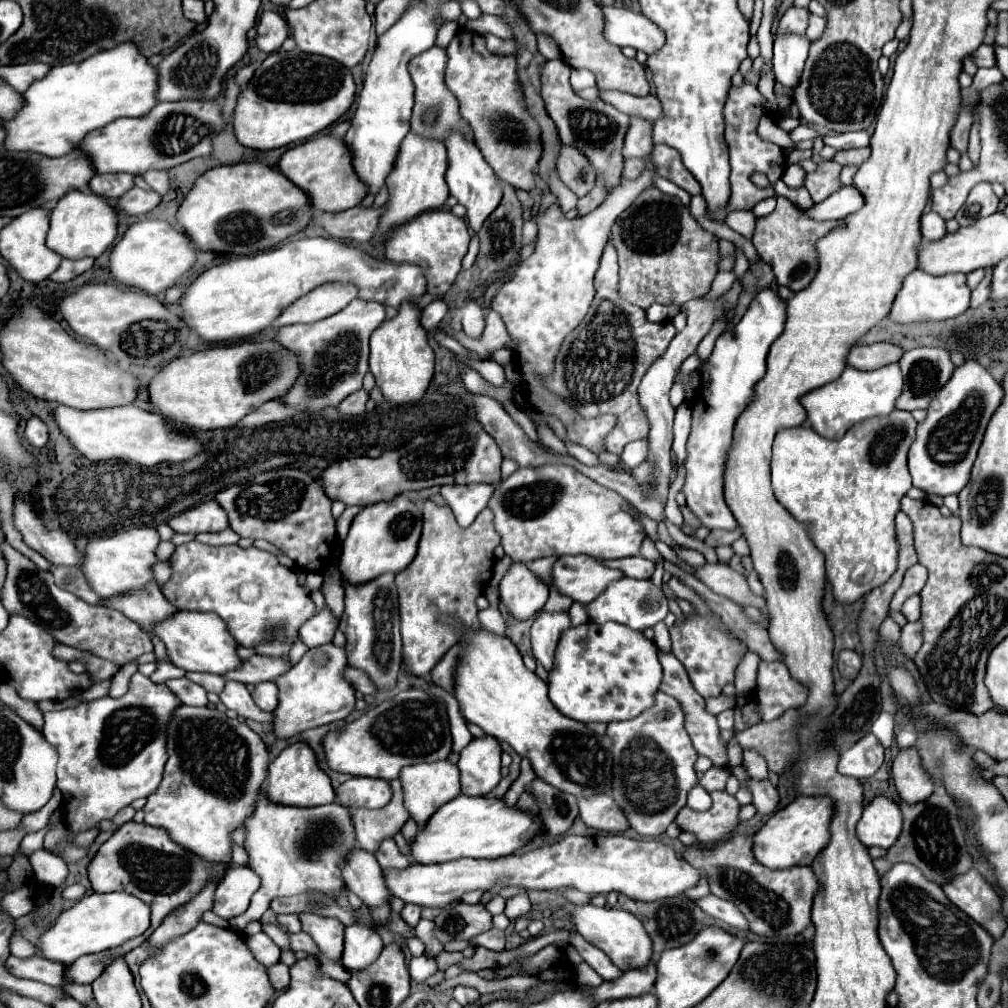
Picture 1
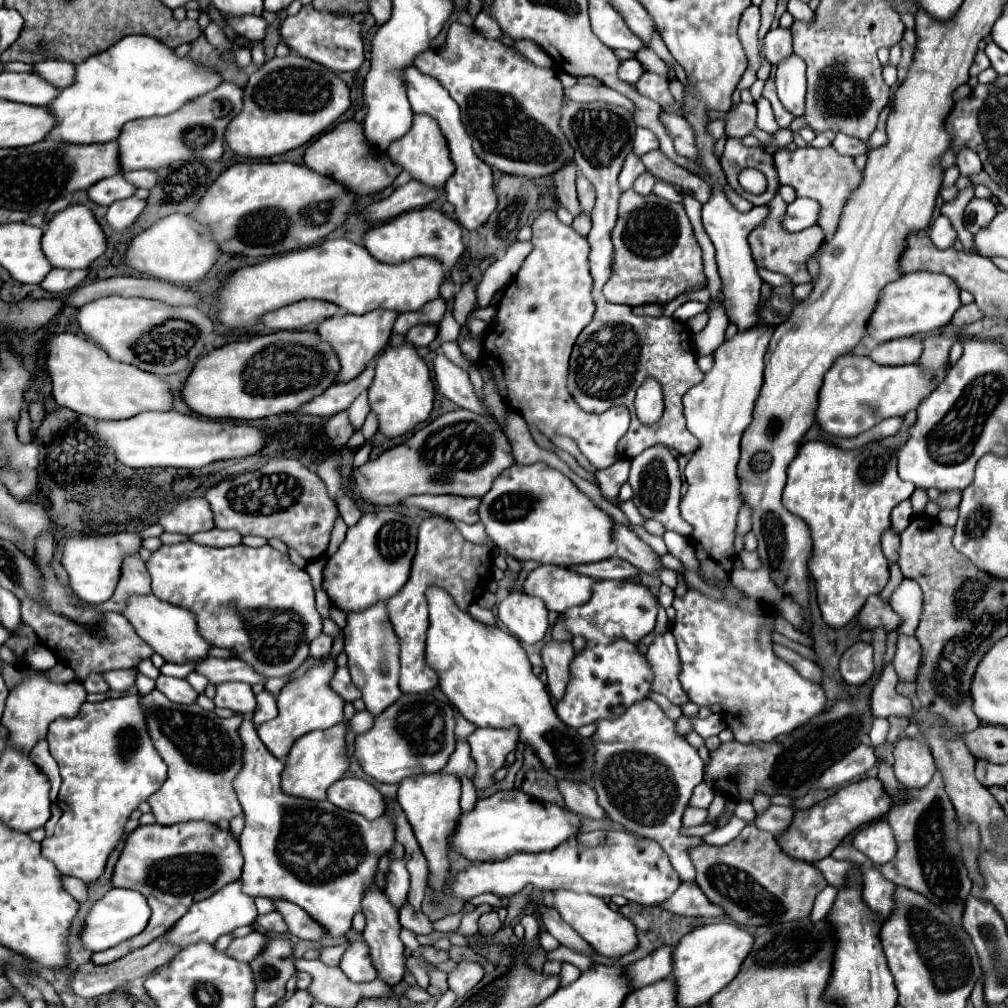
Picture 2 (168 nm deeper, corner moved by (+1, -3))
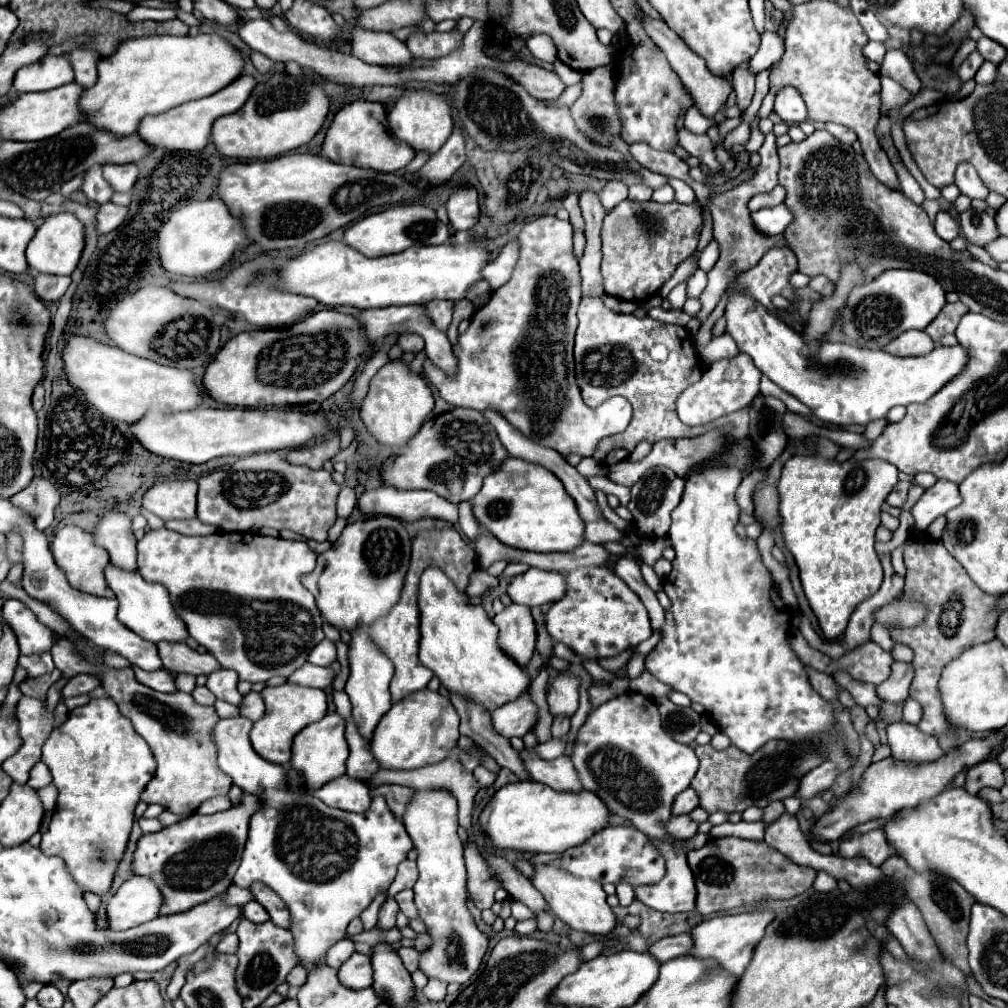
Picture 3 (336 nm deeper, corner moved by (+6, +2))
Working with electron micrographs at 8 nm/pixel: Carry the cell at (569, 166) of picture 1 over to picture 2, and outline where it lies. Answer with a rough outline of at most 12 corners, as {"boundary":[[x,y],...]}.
{"boundary":[[577,178],[581,210],[591,216],[595,204],[593,184]]}

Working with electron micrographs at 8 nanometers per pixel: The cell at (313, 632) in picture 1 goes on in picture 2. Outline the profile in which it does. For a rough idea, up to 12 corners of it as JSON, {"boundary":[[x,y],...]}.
{"boundary":[[321,634],[311,642],[311,656],[323,658],[331,652],[331,636]]}

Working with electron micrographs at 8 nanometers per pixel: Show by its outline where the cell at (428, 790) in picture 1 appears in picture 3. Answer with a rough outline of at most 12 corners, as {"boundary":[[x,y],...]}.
{"boundary":[[414,791],[414,903],[434,939],[428,977],[464,985],[488,935],[466,909],[458,803]]}

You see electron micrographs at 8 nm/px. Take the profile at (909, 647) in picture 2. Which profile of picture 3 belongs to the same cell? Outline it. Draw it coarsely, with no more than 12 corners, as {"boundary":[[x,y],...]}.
{"boundary":[[894,661],[890,677],[876,687],[880,699],[908,699],[912,663]]}

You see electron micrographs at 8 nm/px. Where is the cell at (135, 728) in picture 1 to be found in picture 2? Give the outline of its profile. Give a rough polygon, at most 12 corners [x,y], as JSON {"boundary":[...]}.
{"boundary":[[139,694],[49,726],[45,858],[95,882],[167,776]]}

